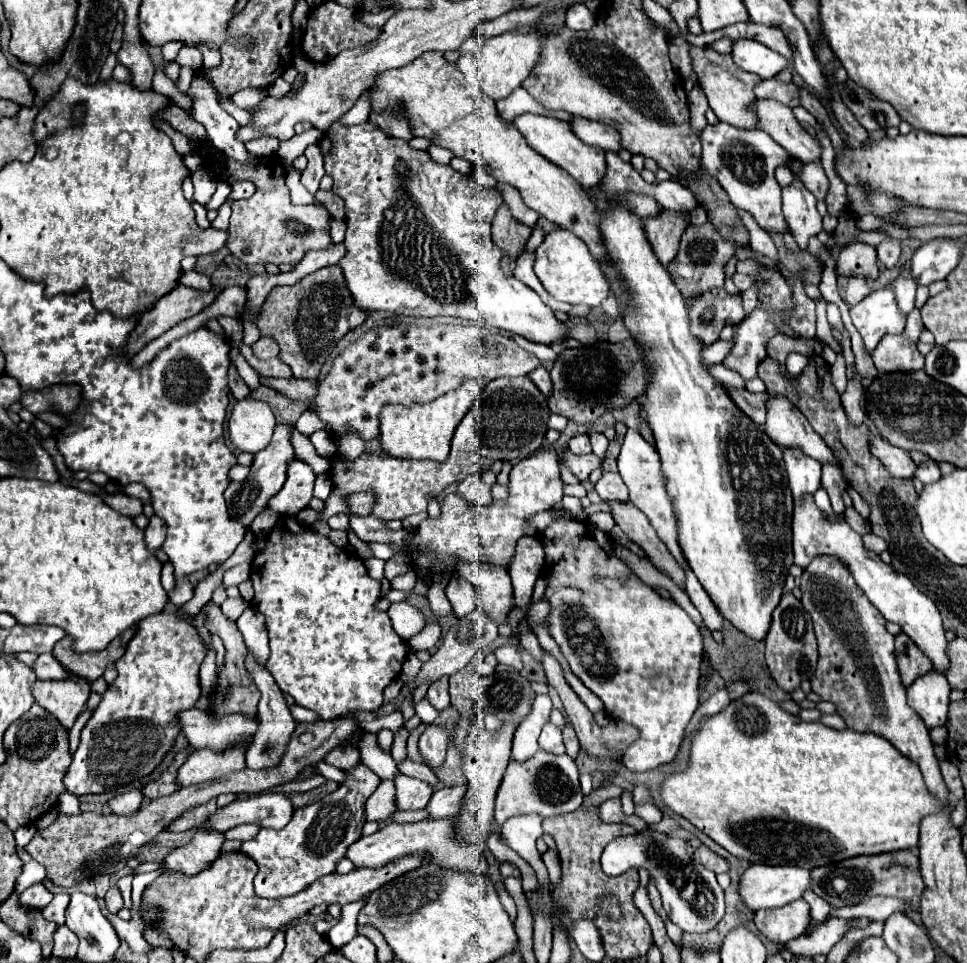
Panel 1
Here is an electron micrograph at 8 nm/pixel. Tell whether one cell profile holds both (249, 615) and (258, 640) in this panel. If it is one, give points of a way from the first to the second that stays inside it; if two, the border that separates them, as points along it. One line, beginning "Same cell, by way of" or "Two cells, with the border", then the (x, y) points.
Same cell, by way of (252, 633)

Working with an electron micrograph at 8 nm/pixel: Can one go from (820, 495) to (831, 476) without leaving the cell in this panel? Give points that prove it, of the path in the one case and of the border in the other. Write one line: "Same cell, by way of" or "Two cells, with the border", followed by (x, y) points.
Two cells, with the border (821, 485), (827, 490), (828, 496), (830, 497), (830, 502), (832, 504), (832, 510), (834, 510), (834, 512), (837, 515)

